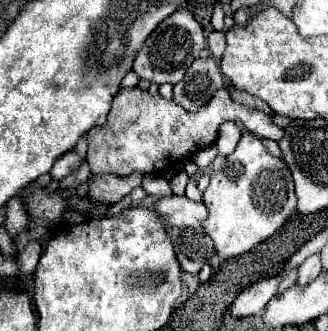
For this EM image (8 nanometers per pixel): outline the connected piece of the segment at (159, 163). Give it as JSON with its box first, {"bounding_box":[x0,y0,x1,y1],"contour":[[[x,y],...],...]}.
{"bounding_box":[87,87,283,177],"contour":[[[139,87],[119,89],[117,97],[113,99],[107,123],[101,129],[91,129],[87,133],[87,163],[91,173],[111,173],[117,177],[127,177],[131,173],[159,175],[173,161],[183,157],[191,159],[203,147],[213,145],[217,141],[219,127],[225,121],[243,125],[259,139],[279,141],[283,137],[283,129],[273,123],[271,115],[233,101],[227,89],[217,91],[213,99],[197,113],[185,111],[175,101],[163,99],[159,93],[151,95]]]}

